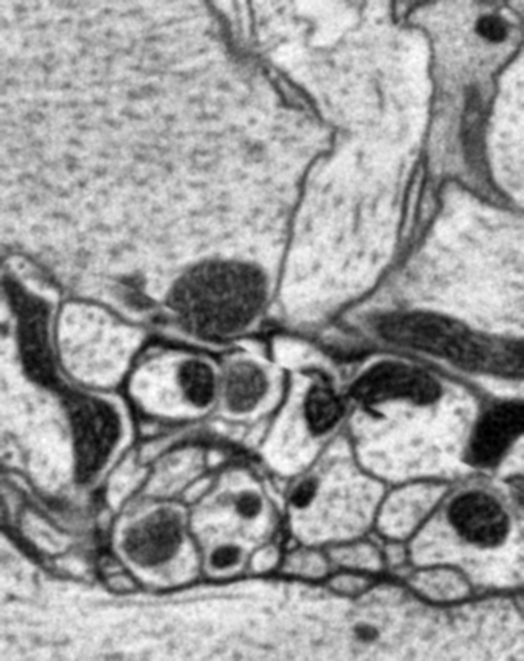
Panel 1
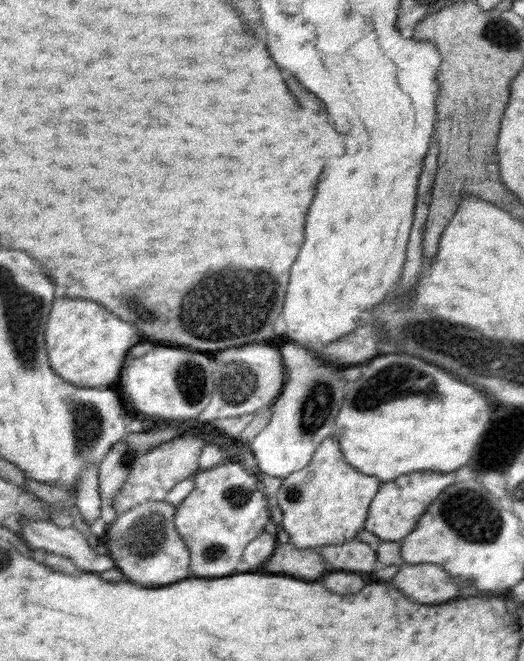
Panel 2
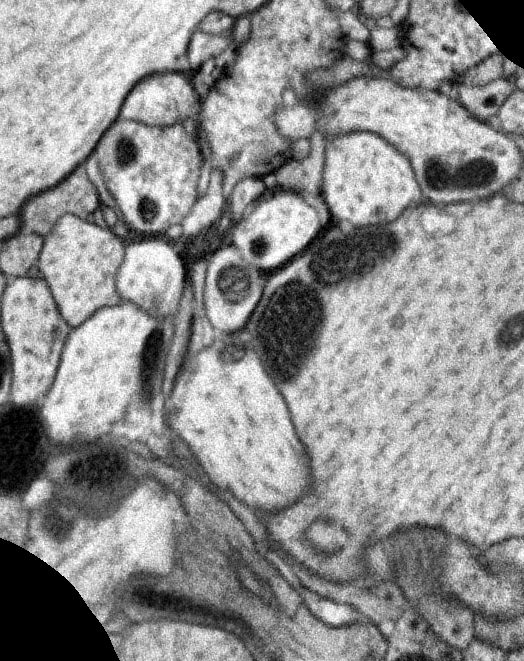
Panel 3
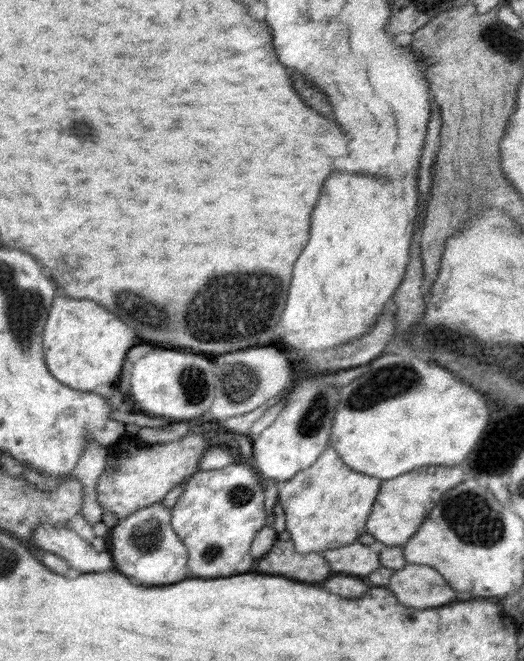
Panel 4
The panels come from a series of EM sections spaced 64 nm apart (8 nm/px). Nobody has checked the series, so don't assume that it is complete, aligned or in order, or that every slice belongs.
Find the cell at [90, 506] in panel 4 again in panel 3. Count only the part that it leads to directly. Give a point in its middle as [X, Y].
[296, 124]

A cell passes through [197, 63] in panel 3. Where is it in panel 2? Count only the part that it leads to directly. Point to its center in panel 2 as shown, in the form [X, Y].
[46, 536]

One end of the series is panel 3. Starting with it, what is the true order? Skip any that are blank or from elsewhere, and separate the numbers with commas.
3, 4, 2, 1

